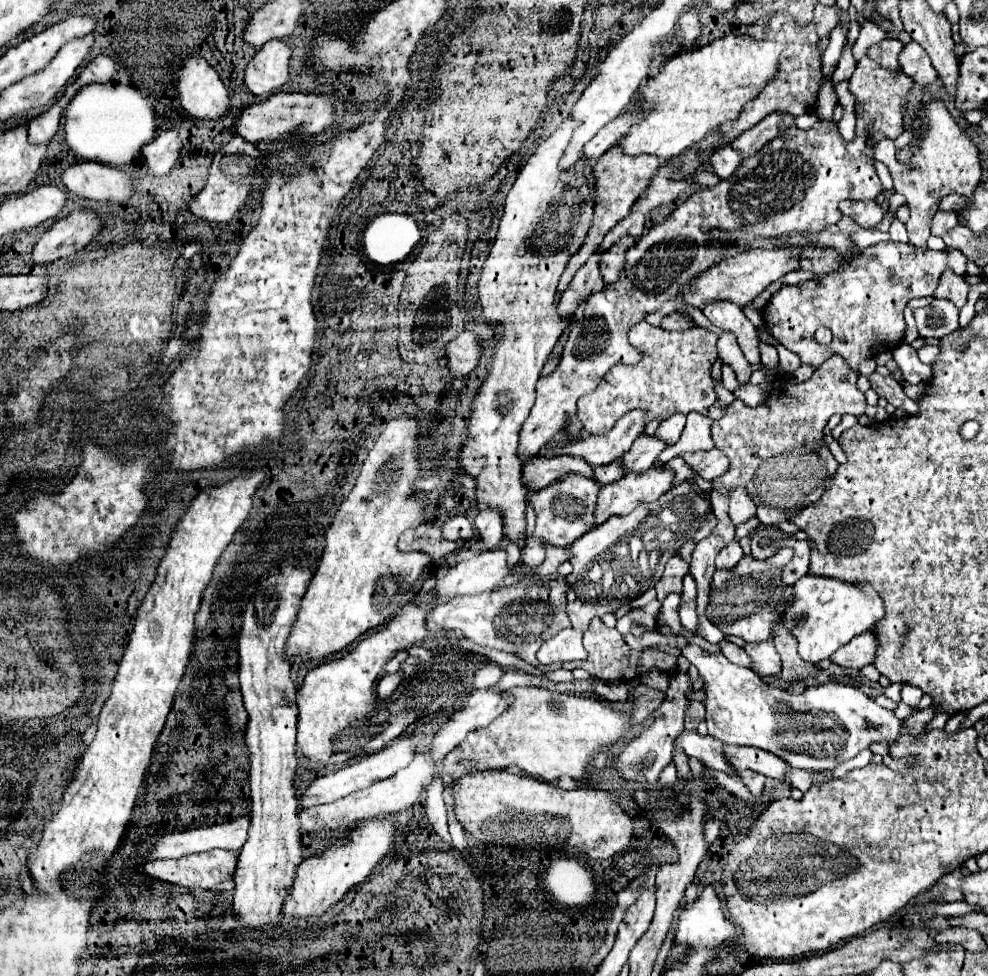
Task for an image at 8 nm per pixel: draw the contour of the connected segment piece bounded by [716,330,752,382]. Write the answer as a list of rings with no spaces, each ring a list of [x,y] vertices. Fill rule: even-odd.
[[[724,330],[724,332],[718,334],[718,344],[716,346],[718,346],[720,360],[734,368],[740,382],[748,382],[752,370],[750,370],[748,362],[744,360],[744,354],[740,352],[740,346],[736,344],[736,336],[732,336],[732,332]]]

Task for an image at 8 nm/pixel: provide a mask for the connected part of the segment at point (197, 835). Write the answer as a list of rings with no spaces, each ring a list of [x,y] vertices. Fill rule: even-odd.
[[[244,816],[244,818],[232,820],[232,822],[214,824],[210,828],[198,828],[198,830],[170,834],[156,844],[154,852],[148,854],[148,860],[182,858],[186,854],[206,852],[206,850],[214,850],[214,848],[240,850],[246,840],[248,826],[250,826],[250,818]]]

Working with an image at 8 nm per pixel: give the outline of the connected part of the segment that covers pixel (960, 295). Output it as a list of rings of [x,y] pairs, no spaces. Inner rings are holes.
[[[944,270],[934,296],[946,298],[946,300],[954,302],[958,308],[962,308],[966,304],[966,296],[968,296],[968,282],[964,280],[964,276],[954,274],[952,270]]]

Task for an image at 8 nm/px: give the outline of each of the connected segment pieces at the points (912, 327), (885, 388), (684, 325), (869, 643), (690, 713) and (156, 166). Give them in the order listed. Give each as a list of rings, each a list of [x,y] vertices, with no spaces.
[[[908,308],[904,310],[904,318],[906,318],[906,336],[904,336],[904,342],[912,342],[912,340],[918,338],[918,331],[914,316],[912,316],[912,312]]]
[[[872,372],[870,384],[878,392],[878,396],[884,396],[892,406],[906,410],[908,414],[918,414],[918,404],[908,396],[904,396],[902,386],[892,376],[880,376],[878,372]]]
[[[674,312],[662,320],[662,328],[668,328],[668,330],[688,330],[692,326],[694,326],[694,320],[680,312]]]
[[[868,630],[856,638],[852,638],[840,652],[834,652],[830,660],[838,666],[844,668],[864,668],[866,664],[872,664],[876,658],[876,648],[878,648],[878,638],[874,630]]]
[[[691,702],[685,716],[685,728],[697,729],[699,723],[704,720],[705,706],[702,702]]]
[[[166,130],[162,132],[154,142],[146,144],[142,148],[142,156],[146,166],[156,174],[168,174],[180,160],[180,150],[182,150],[182,140],[176,130]]]

